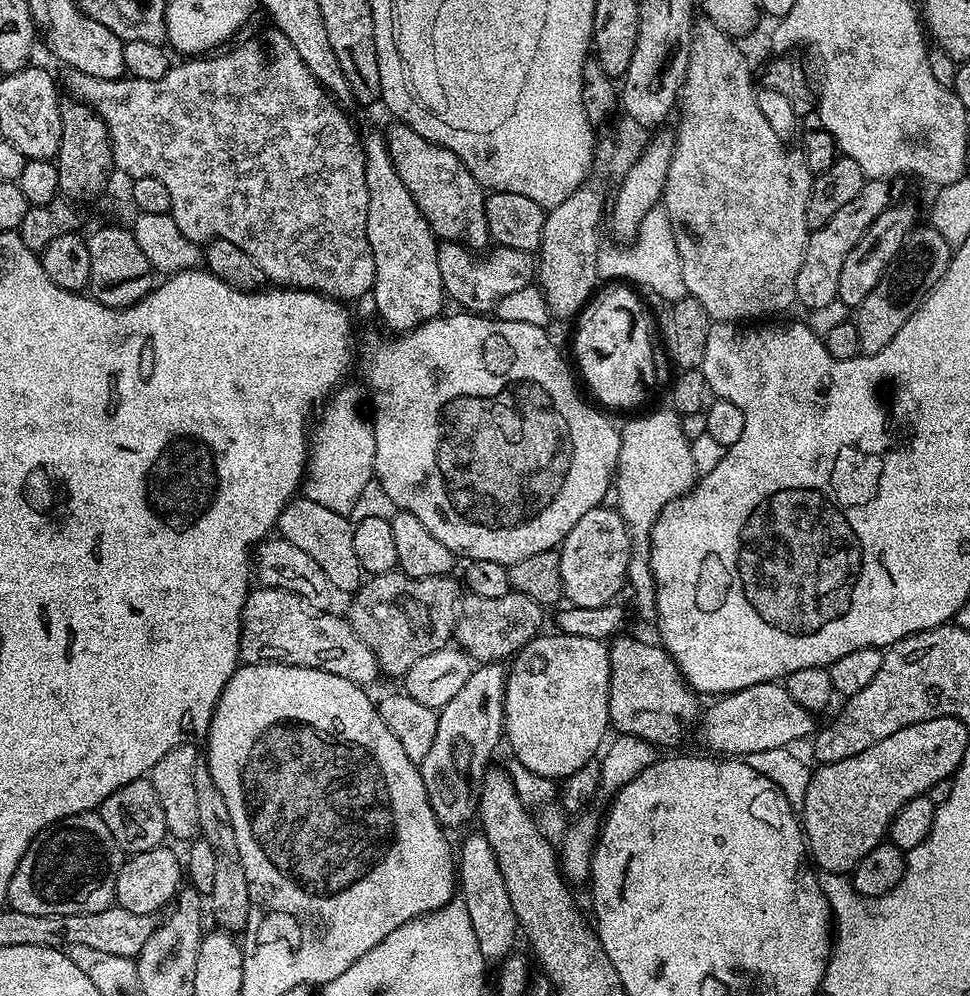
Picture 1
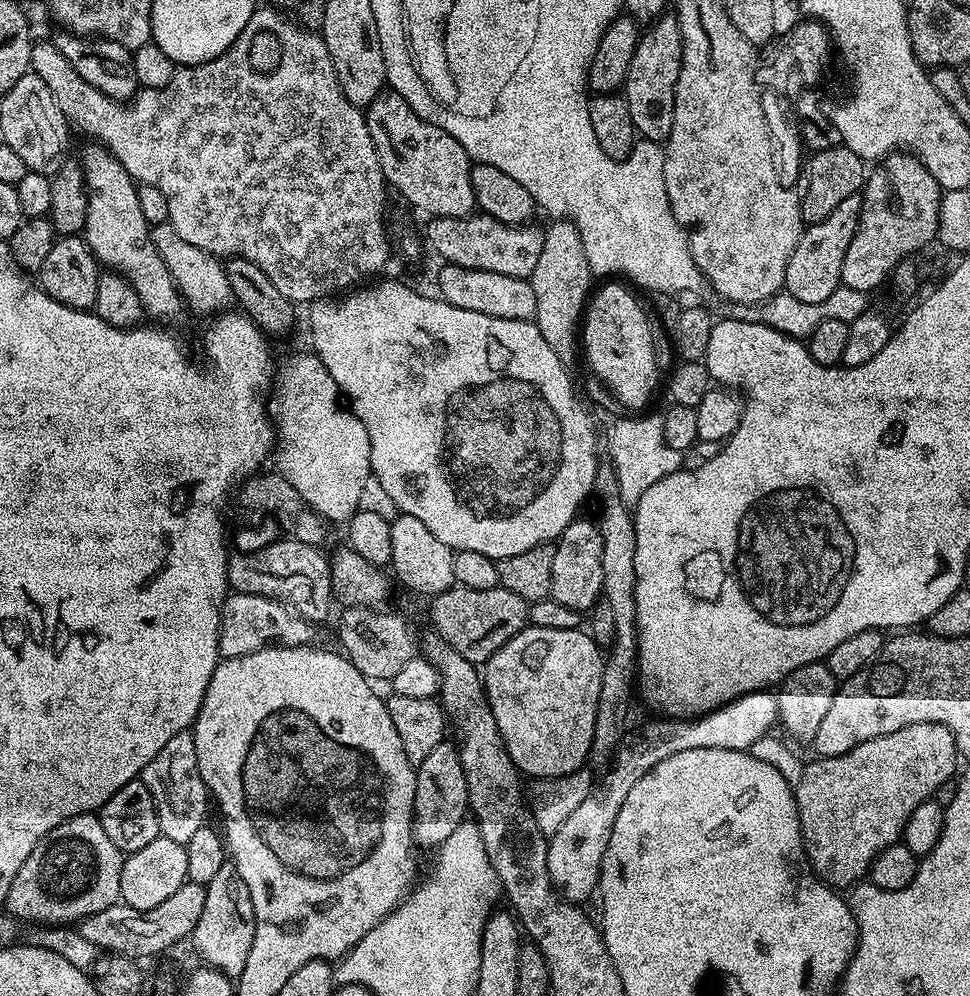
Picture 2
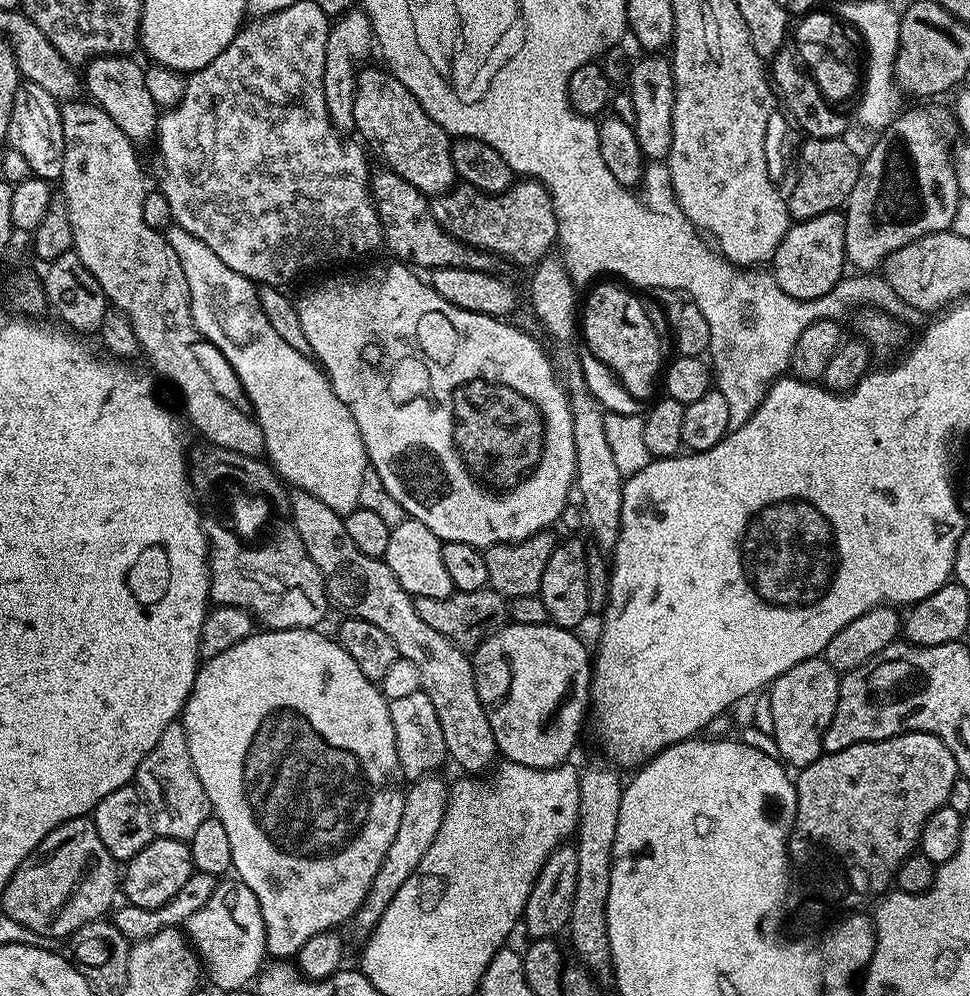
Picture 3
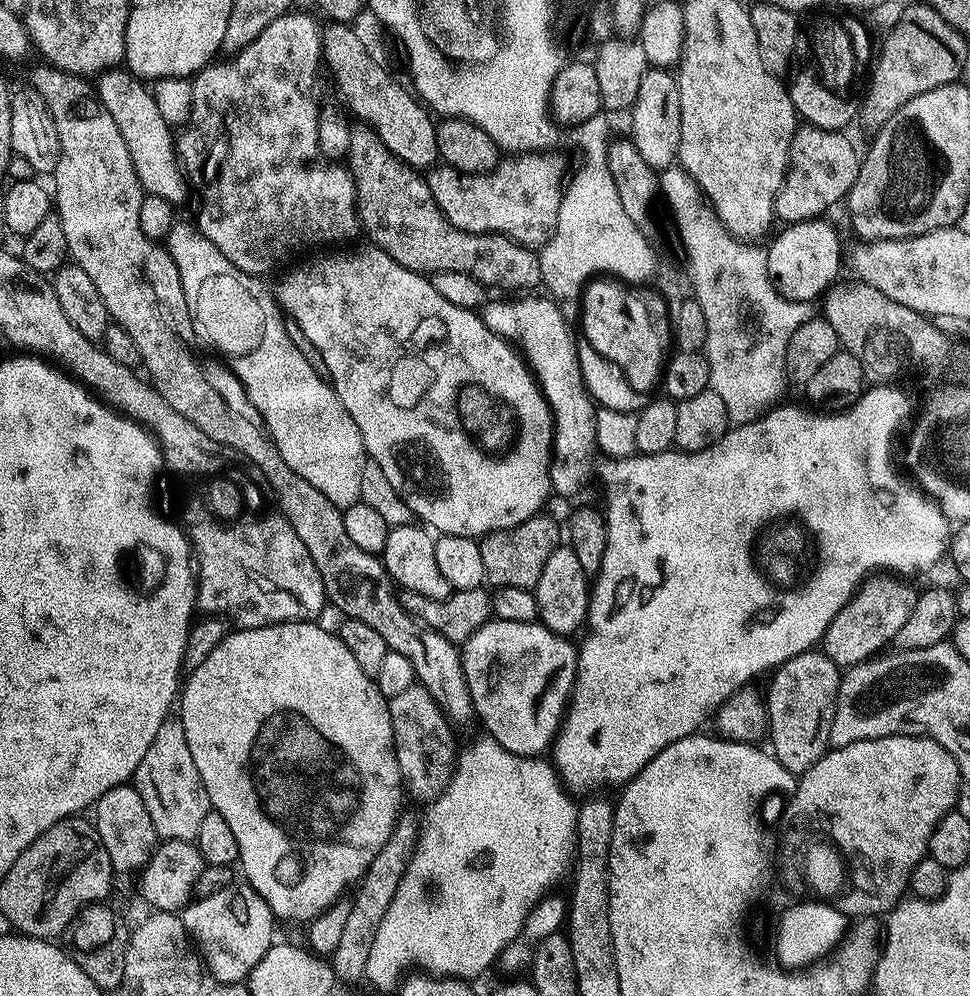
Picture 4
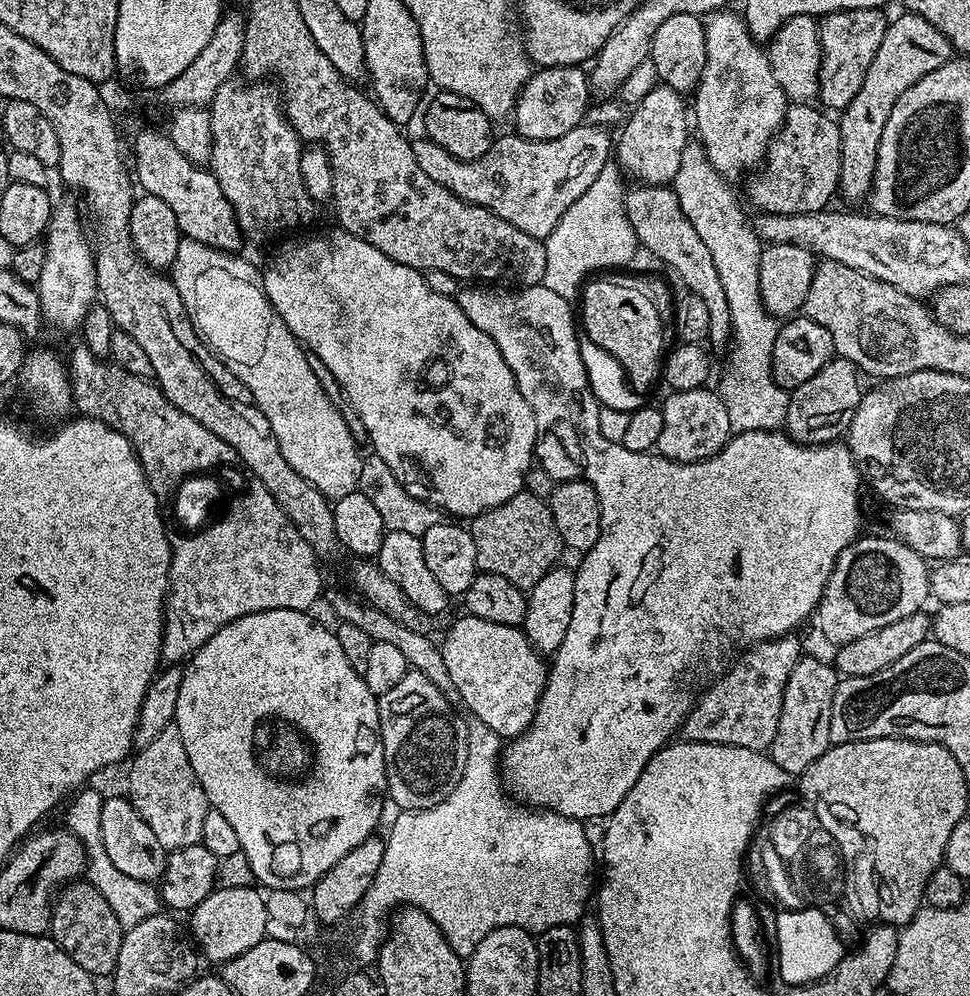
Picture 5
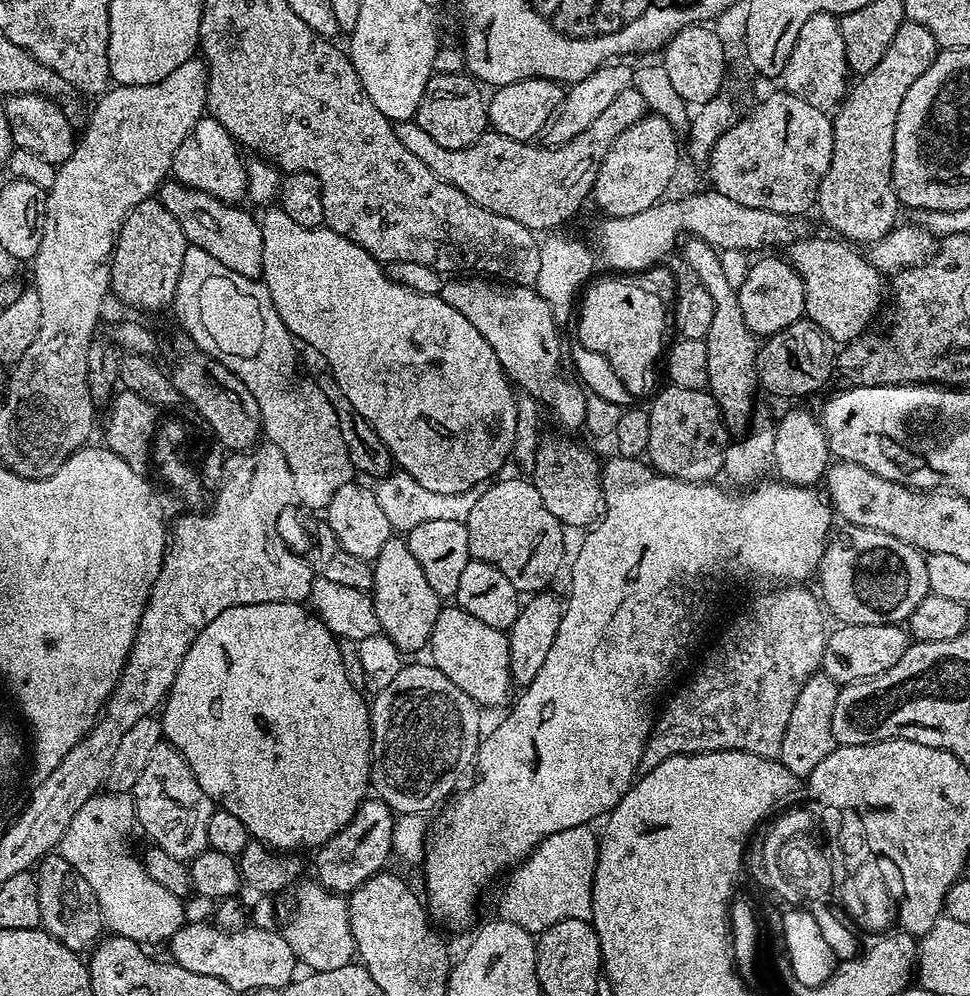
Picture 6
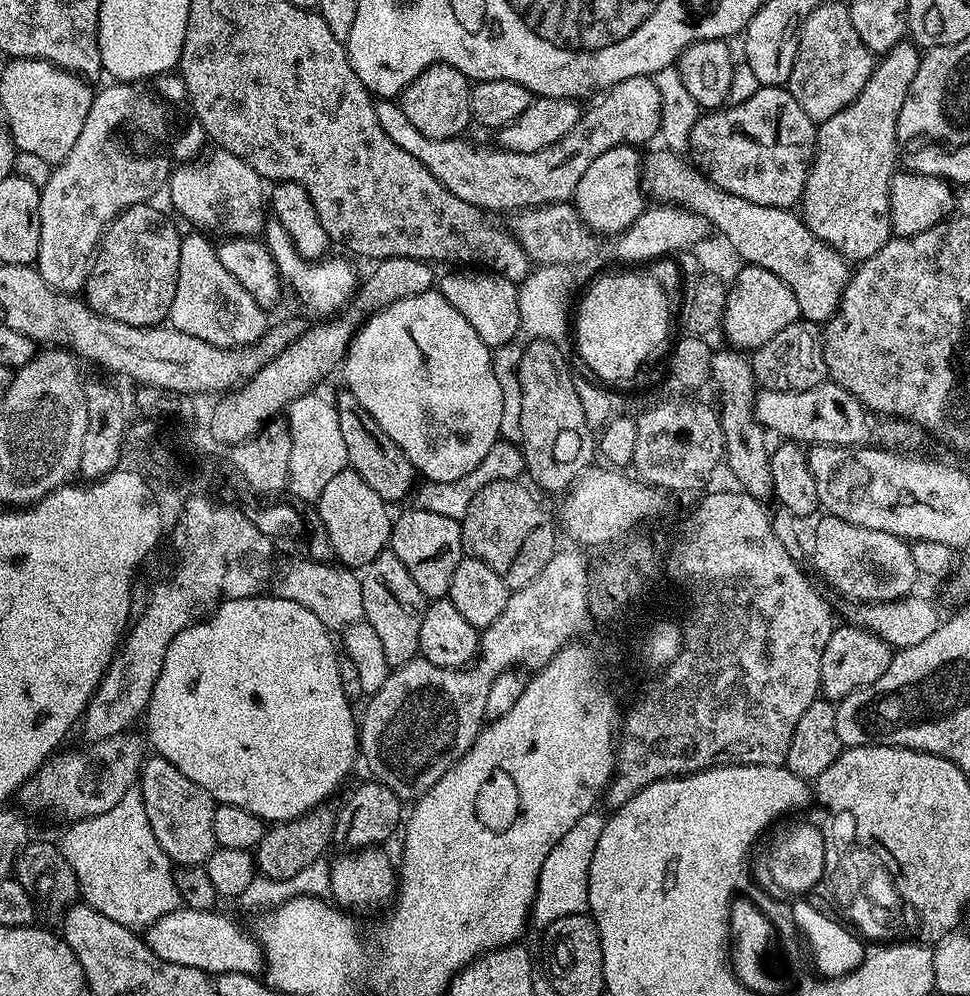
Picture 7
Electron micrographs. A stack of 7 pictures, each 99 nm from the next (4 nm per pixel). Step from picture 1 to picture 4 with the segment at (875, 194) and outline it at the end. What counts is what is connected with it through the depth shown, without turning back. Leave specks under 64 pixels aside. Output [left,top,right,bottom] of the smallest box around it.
[767,218,841,302]

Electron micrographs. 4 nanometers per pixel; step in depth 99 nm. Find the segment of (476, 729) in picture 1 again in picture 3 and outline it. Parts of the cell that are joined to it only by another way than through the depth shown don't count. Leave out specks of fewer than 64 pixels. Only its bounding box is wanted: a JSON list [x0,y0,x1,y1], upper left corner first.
[354,774,449,934]

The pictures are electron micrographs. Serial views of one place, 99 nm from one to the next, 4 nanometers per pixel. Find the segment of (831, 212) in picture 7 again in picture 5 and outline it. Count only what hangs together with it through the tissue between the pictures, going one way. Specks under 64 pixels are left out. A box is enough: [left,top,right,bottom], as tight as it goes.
[838,10,954,200]

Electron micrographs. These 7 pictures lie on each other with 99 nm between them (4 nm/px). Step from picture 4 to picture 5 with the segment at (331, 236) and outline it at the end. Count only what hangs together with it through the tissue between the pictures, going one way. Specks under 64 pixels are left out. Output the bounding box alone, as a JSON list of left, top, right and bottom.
[208,79,318,240]

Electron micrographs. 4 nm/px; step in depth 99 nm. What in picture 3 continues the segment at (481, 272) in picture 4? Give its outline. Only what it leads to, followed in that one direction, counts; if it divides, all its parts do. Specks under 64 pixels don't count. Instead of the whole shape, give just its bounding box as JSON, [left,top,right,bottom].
[371,170,501,273]

